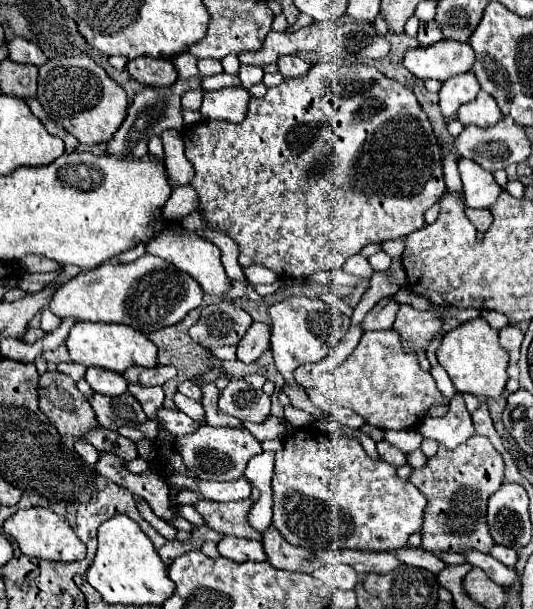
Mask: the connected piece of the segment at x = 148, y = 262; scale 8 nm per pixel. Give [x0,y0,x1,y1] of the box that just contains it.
[49,253,203,333]

